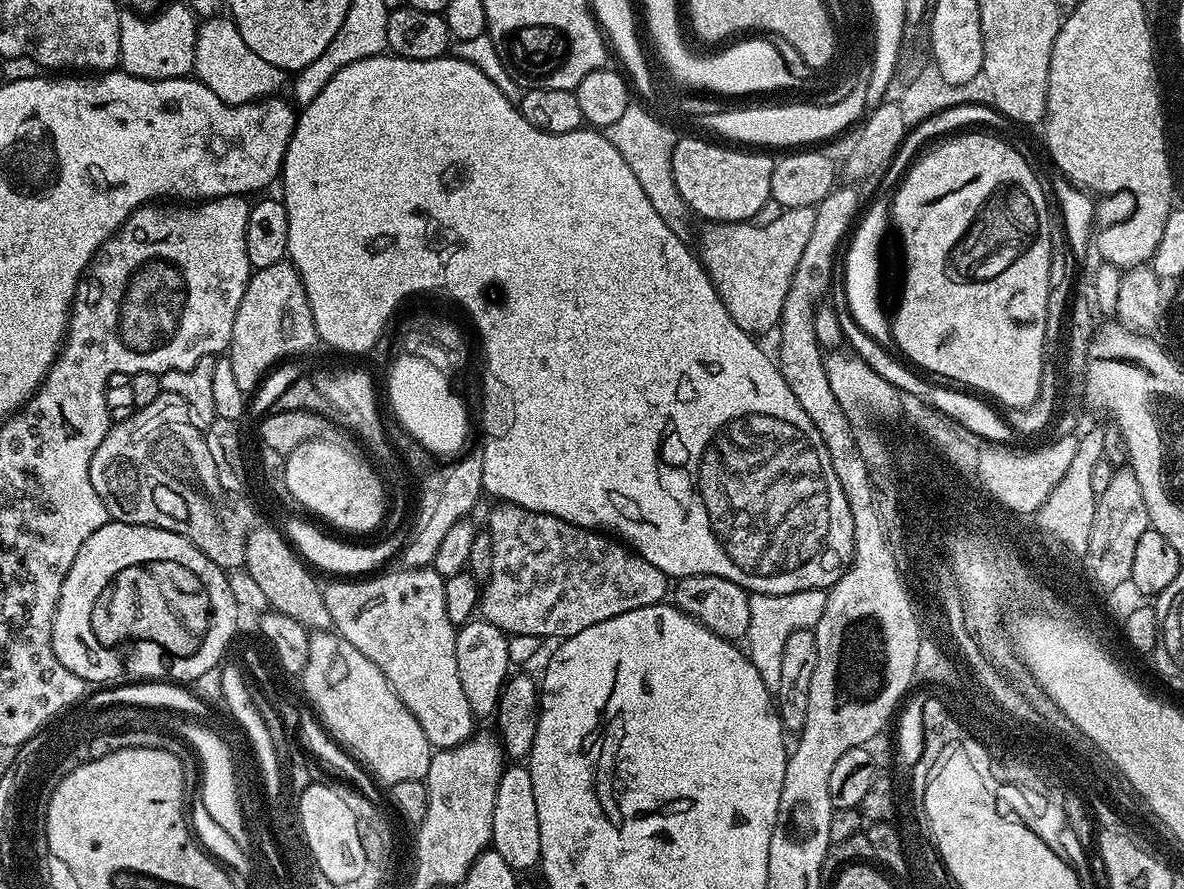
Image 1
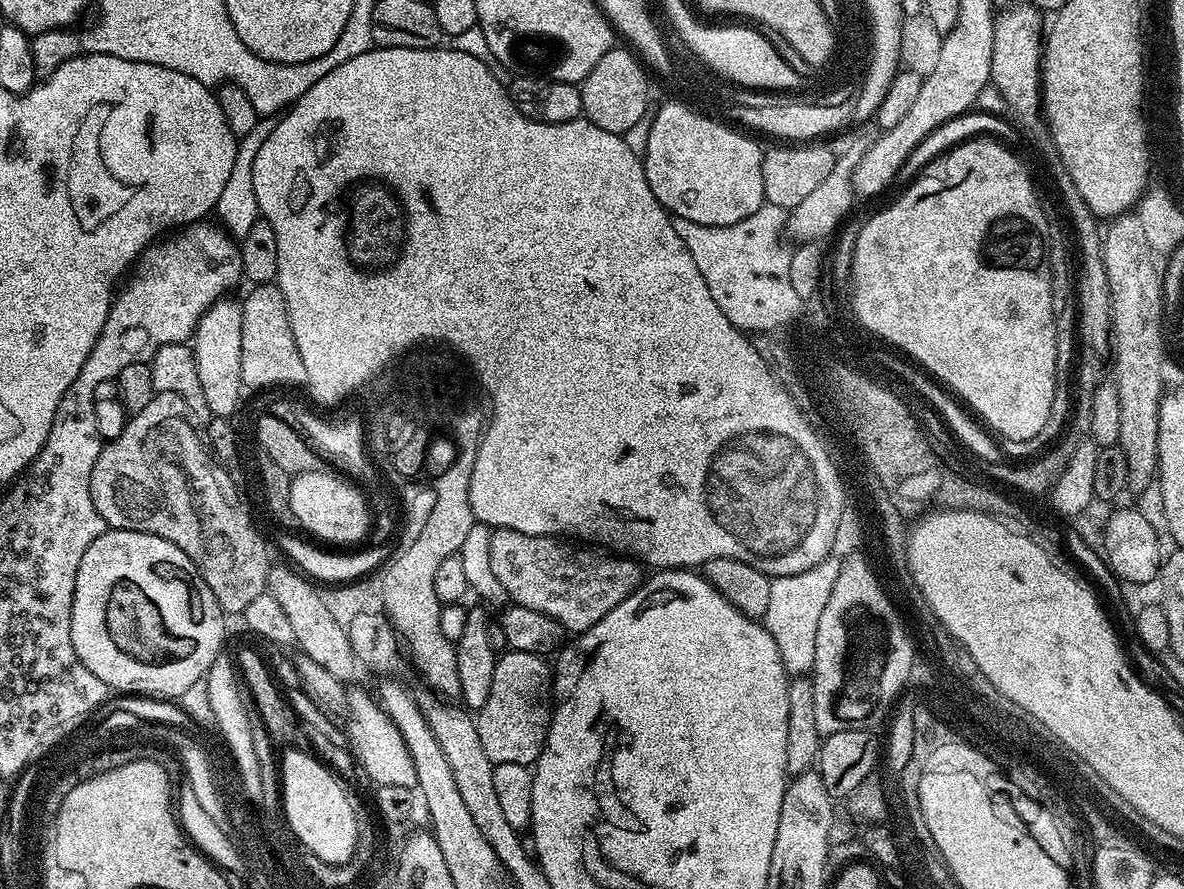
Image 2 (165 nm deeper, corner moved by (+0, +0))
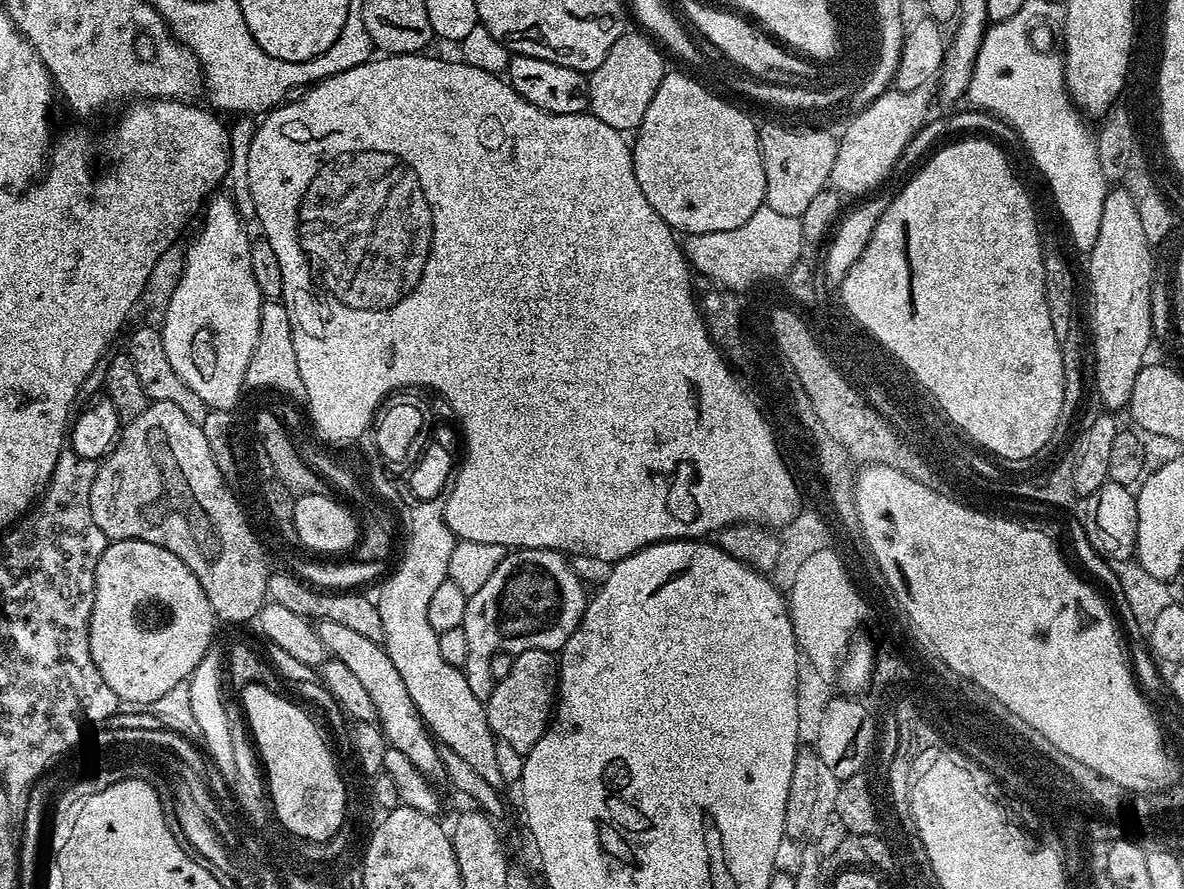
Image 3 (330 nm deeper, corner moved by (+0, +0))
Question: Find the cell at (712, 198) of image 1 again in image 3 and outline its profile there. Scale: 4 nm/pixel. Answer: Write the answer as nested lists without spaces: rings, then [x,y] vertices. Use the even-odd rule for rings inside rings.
[[[669,71],[662,78],[658,86],[658,94],[654,94],[654,102],[650,102],[650,110],[646,110],[646,118],[642,118],[639,128],[634,133],[634,143],[631,145],[632,161],[634,162],[634,174],[638,178],[638,186],[642,186],[642,194],[646,194],[646,202],[658,210],[658,214],[667,222],[673,230],[680,234],[712,232],[712,231],[730,231],[744,222],[758,208],[765,203],[766,194],[766,170],[762,162],[760,153],[760,134],[757,121],[752,121],[746,113],[740,108],[735,108],[725,97],[715,97],[714,94],[704,96],[700,88],[696,88],[696,83],[692,81],[691,75],[683,76],[680,72]]]

